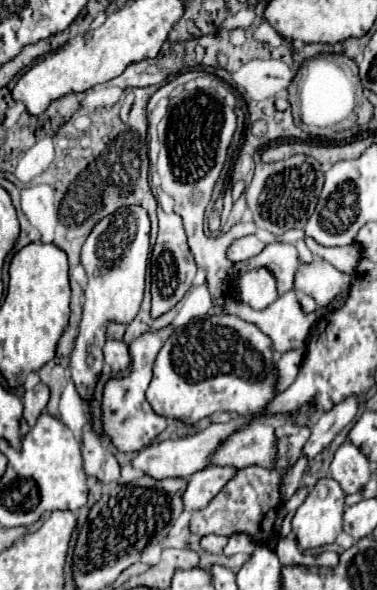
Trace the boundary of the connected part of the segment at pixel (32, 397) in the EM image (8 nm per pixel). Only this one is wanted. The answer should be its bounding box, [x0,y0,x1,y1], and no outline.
[22,382,50,428]

